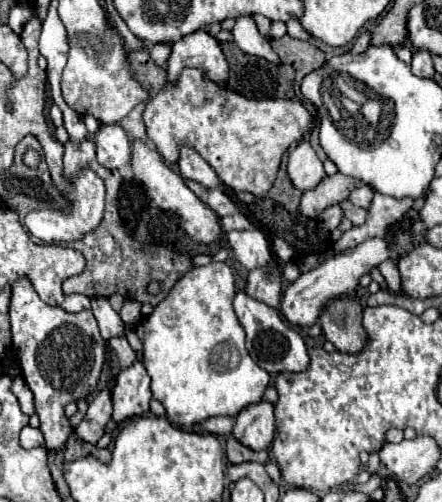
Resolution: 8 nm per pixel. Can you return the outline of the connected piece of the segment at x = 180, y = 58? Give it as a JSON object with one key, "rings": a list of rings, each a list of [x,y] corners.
{"rings":[[[199,29],[197,33],[191,33],[189,37],[183,37],[173,45],[171,57],[167,61],[167,73],[169,81],[175,81],[181,69],[185,67],[199,67],[207,73],[209,79],[225,85],[227,81],[227,61],[219,47],[219,41],[211,37],[205,29]]]}

